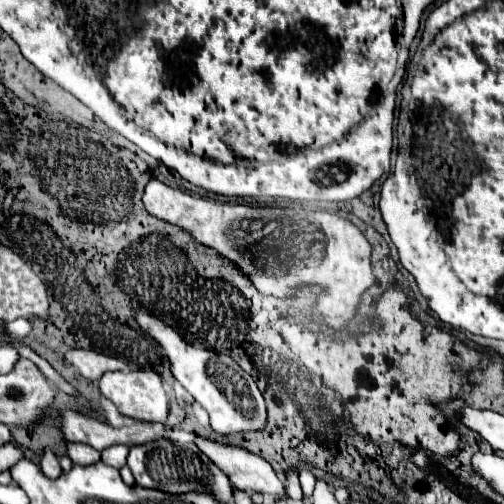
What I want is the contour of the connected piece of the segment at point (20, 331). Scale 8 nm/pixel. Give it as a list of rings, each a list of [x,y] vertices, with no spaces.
[[[18,318],[15,321],[7,323],[4,332],[13,338],[22,339],[31,333],[32,327],[32,322],[29,319]]]

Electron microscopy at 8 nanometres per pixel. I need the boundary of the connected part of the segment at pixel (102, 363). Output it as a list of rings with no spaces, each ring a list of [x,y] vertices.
[[[80,348],[66,352],[64,358],[86,380],[100,380],[100,376],[104,372],[108,372],[108,370],[122,370],[126,366],[118,358],[104,356],[104,354],[98,354],[98,352],[92,352],[92,350],[80,350]]]

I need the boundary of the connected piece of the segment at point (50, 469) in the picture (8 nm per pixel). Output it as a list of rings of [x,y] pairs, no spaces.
[[[46,450],[44,452],[44,456],[42,456],[42,462],[40,462],[40,468],[42,468],[42,474],[46,476],[46,478],[58,478],[60,474],[62,474],[62,470],[60,470],[60,464],[58,464],[58,460],[54,458],[54,454],[50,452],[50,450]]]

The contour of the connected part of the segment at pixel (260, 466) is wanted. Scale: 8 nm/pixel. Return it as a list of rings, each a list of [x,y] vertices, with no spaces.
[[[196,438],[196,446],[230,478],[230,482],[244,492],[258,492],[264,496],[274,496],[276,500],[286,500],[286,492],[272,466],[250,454],[248,450],[218,444],[206,438]]]

